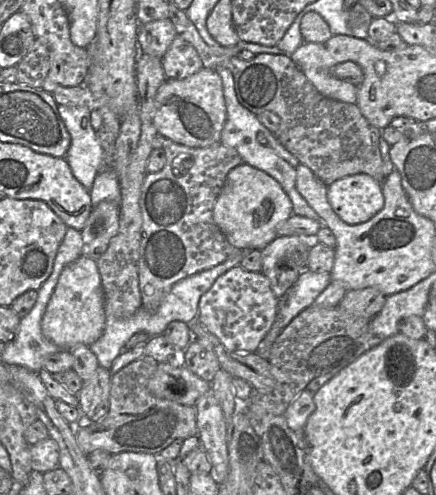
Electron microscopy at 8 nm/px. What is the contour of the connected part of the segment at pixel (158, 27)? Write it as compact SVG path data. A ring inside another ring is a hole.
M170 19L140 24L137 35L139 52L162 59L176 34Z

